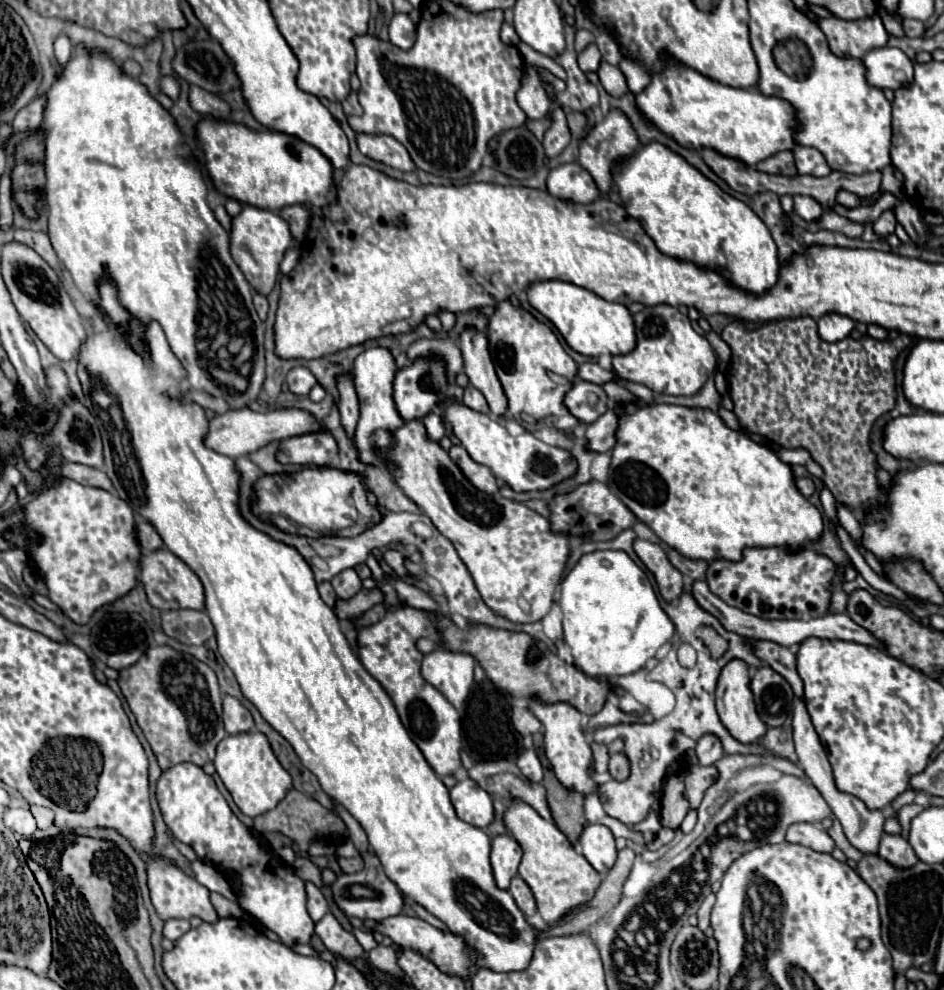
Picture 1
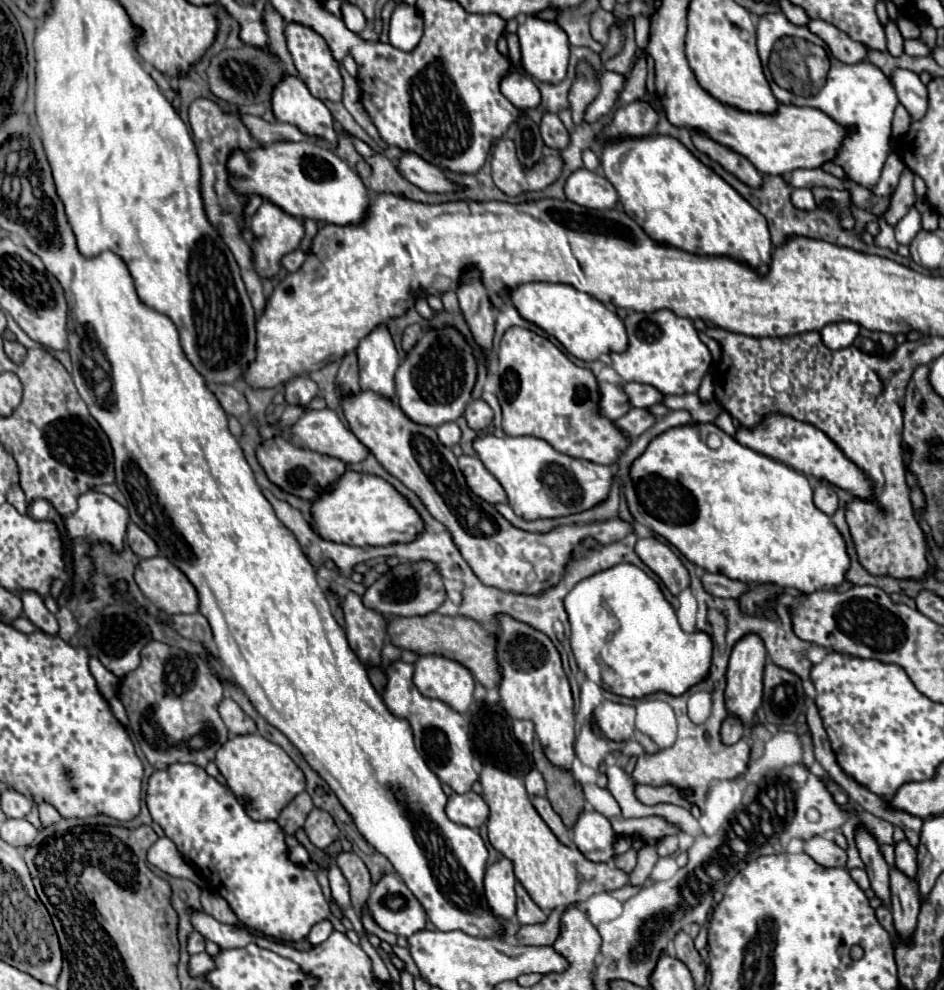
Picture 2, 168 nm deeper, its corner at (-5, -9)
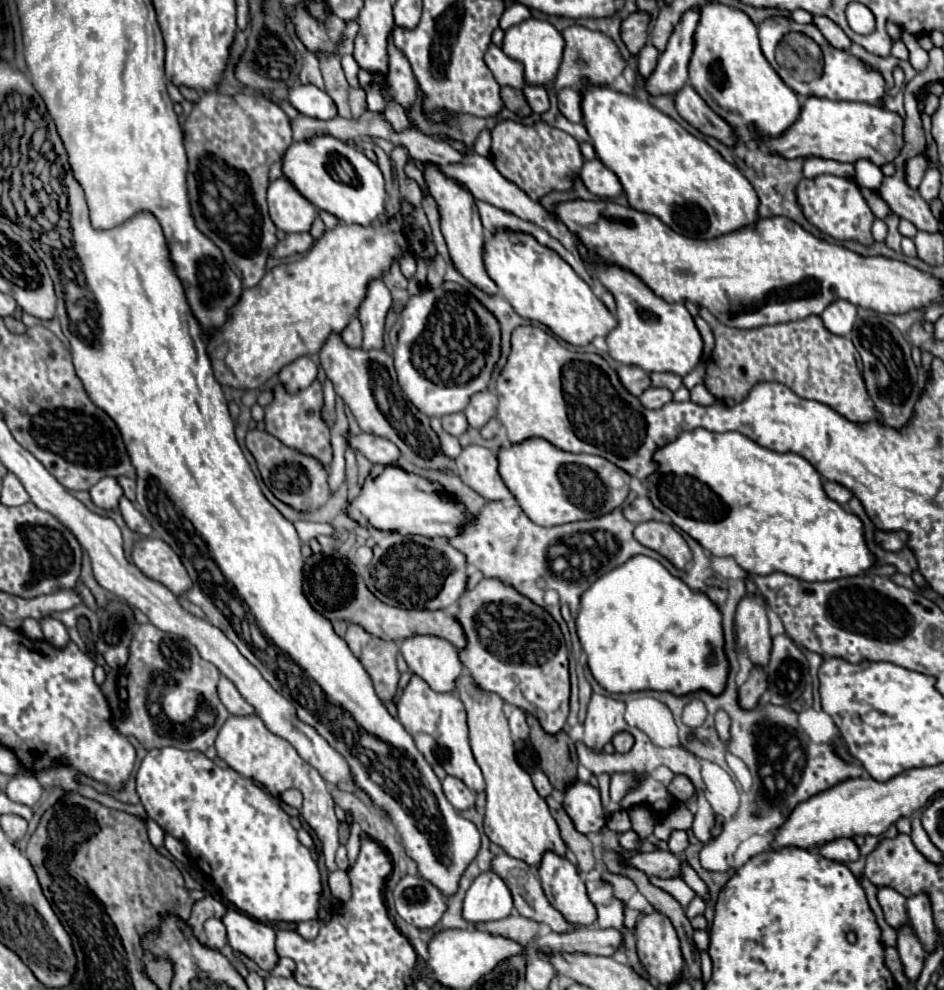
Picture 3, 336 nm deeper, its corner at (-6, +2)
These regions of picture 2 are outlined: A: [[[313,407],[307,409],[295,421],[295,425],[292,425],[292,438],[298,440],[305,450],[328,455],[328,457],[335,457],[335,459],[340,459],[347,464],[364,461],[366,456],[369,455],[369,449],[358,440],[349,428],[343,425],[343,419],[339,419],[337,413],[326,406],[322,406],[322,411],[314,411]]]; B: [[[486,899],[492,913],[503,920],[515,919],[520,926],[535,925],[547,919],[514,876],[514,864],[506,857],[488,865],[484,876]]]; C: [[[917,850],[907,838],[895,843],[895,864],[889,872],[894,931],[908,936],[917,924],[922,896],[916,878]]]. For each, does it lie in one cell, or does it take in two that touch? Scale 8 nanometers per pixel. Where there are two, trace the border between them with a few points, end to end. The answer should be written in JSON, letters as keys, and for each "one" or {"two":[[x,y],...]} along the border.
{"A":"one","B":{"two":[[517,882],[514,886],[516,898],[514,918]]},"C":{"two":[[893,865],[912,878],[915,878]]}}

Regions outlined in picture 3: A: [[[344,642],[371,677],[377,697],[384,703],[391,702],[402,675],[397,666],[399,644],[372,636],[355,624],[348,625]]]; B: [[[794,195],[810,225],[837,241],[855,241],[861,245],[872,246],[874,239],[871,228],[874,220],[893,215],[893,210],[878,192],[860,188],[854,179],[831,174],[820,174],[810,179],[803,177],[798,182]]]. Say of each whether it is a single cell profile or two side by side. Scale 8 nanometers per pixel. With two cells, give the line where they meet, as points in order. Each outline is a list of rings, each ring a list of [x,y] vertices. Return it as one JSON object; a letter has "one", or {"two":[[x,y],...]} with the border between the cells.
{"A":"one","B":{"two":[[862,189],[860,192],[870,211],[876,217]]}}

